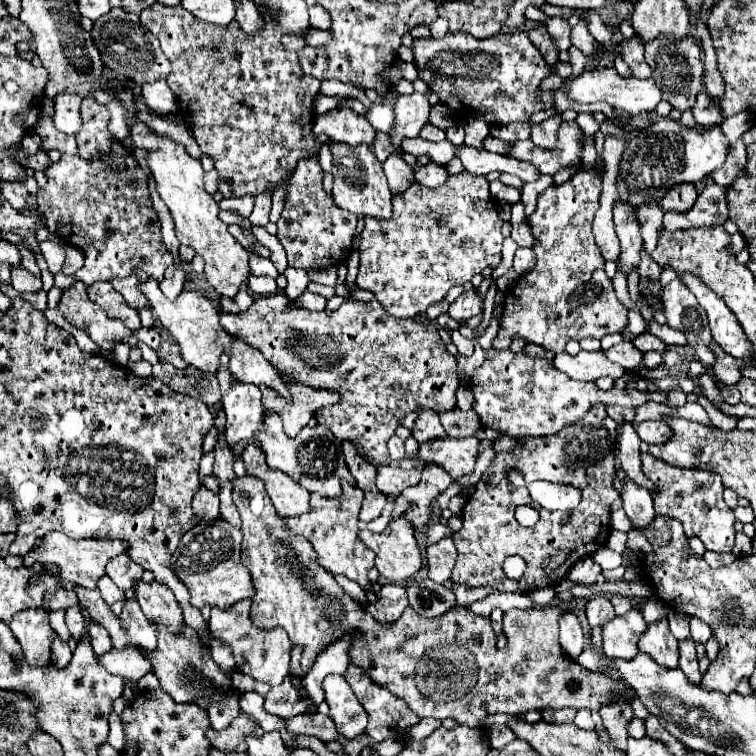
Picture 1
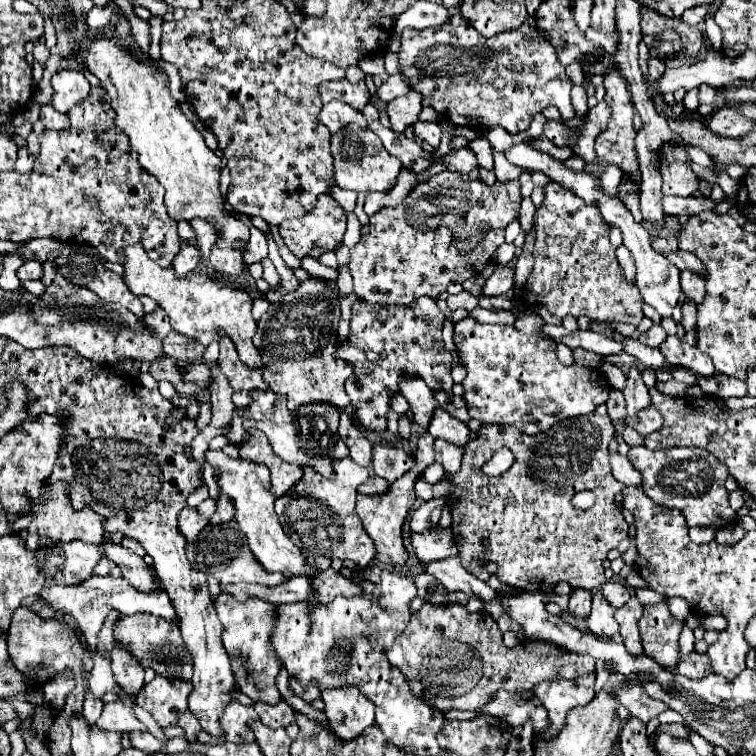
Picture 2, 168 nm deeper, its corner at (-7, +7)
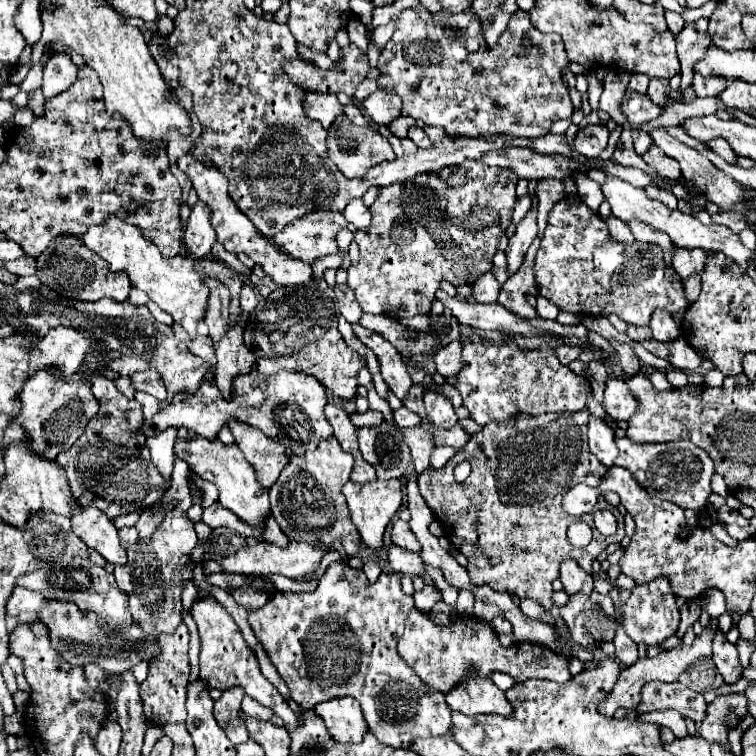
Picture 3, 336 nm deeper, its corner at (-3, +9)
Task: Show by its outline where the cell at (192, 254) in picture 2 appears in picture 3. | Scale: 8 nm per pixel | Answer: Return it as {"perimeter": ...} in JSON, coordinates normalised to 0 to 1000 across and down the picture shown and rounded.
{"perimeter":[[[262,267],[249,288],[249,299],[243,307],[243,325],[254,341],[265,344],[278,336],[283,320],[286,320],[286,307],[278,299],[278,278],[267,267]]]}

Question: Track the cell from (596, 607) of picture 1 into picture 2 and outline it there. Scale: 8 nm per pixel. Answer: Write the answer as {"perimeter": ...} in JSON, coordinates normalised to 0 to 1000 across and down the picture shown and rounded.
{"perimeter":[[[786,783],[783,807],[775,817],[778,836],[786,841],[794,841],[799,847],[817,839],[817,823],[812,820],[812,810],[815,810],[815,804],[802,796],[796,783]]]}

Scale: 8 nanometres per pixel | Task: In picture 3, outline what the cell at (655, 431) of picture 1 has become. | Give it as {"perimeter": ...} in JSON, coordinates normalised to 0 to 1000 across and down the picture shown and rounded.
{"perimeter":[[[807,500],[802,505],[799,519],[799,542],[802,548],[815,558],[831,558],[836,553],[836,545],[841,545],[844,529],[831,519],[831,508],[825,508],[823,500]]]}

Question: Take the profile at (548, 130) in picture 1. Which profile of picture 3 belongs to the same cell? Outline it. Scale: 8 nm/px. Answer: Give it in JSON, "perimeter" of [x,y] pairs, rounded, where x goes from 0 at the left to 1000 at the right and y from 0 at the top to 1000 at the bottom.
{"perimeter":[[[778,164],[778,167],[765,172],[765,177],[759,183],[759,196],[770,206],[791,209],[799,201],[799,196],[802,196],[804,183],[807,183],[807,175],[804,175],[802,167]]]}

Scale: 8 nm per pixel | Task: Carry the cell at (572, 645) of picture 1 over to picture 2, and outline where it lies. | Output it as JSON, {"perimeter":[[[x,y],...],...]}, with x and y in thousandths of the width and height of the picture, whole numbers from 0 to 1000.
{"perimeter":[[[759,778],[754,786],[754,799],[751,799],[754,812],[765,817],[775,817],[780,807],[780,796],[783,796],[783,783],[772,778]]]}

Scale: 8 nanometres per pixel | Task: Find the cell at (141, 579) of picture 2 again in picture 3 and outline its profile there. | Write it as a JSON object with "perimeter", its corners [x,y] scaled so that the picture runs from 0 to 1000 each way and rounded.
{"perimeter":[[[111,672],[95,683],[95,701],[98,706],[122,728],[135,733],[146,746],[167,749],[167,728],[156,714],[156,701],[151,690],[143,688],[130,672]]]}

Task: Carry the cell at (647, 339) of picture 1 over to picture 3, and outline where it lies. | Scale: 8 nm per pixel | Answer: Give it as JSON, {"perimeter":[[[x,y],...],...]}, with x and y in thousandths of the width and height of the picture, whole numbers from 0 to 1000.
{"perimeter":[[[831,431],[828,442],[836,447],[836,450],[844,450],[844,452],[852,452],[852,450],[860,450],[862,447],[862,439],[857,431]]]}

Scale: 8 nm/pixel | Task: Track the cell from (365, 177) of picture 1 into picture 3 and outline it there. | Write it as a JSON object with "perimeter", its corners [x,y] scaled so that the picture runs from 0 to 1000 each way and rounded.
{"perimeter":[[[450,153],[442,159],[439,169],[434,169],[434,209],[447,220],[447,225],[460,235],[479,235],[487,222],[495,222],[505,214],[524,212],[524,204],[516,193],[516,188],[503,180],[497,172],[468,167],[458,153]]]}

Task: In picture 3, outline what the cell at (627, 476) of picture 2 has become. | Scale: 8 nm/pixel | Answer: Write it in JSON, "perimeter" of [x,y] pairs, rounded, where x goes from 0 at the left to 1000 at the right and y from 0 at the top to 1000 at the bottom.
{"perimeter":[[[786,550],[780,553],[778,585],[780,585],[783,601],[788,601],[788,606],[802,619],[812,619],[817,593],[815,593],[815,585],[812,585],[812,569],[802,558],[796,558],[796,556],[786,553]]]}

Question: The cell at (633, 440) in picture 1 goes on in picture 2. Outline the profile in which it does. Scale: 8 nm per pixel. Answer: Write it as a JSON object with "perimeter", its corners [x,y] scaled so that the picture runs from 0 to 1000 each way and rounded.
{"perimeter":[[[836,484],[828,495],[828,511],[823,516],[825,526],[828,526],[828,540],[831,540],[831,550],[828,550],[828,563],[836,563],[841,558],[841,548],[847,540],[857,537],[860,534],[860,526],[857,526],[857,513],[852,511],[849,505],[849,492]]]}

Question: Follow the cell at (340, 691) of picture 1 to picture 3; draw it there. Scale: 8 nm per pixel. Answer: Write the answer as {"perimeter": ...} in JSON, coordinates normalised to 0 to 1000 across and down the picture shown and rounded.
{"perimeter":[[[463,921],[418,931],[415,942],[429,952],[437,974],[452,984],[476,984],[481,968],[487,966],[476,934]]]}

